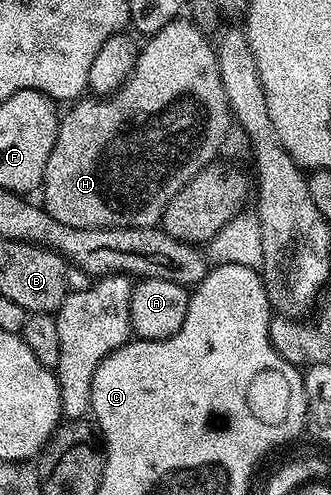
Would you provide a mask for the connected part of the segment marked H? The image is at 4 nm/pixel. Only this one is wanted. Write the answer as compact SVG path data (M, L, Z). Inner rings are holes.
M186 17L169 21L169 25L165 25L163 31L158 31L156 35L150 36L140 46L139 56L135 62L135 70L131 72L131 76L127 78L126 83L118 91L114 91L111 95L87 98L83 97L72 102L68 106L71 108L68 109L67 115L65 111L65 114L60 118L57 141L53 145L53 153L49 153L49 161L45 165L45 173L41 184L41 192L43 191L42 206L54 219L61 221L61 225L69 225L70 227L156 226L165 213L169 201L173 201L173 197L177 197L177 193L181 193L183 186L193 177L197 177L197 173L201 173L201 169L218 156L215 154L222 149L223 142L227 139L227 130L233 127L231 106L225 97L225 85L221 81L219 62L215 56L212 40L210 38L207 40L203 36L202 29L197 24L190 23Z

